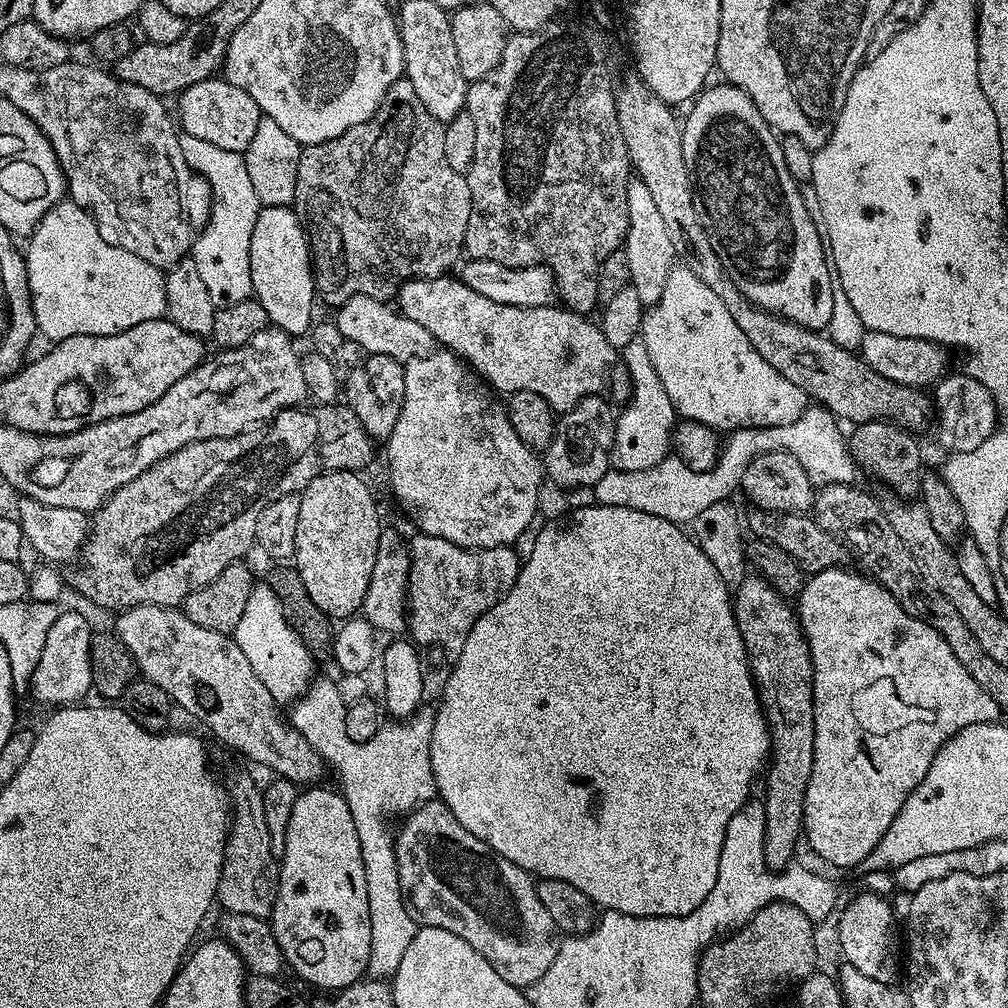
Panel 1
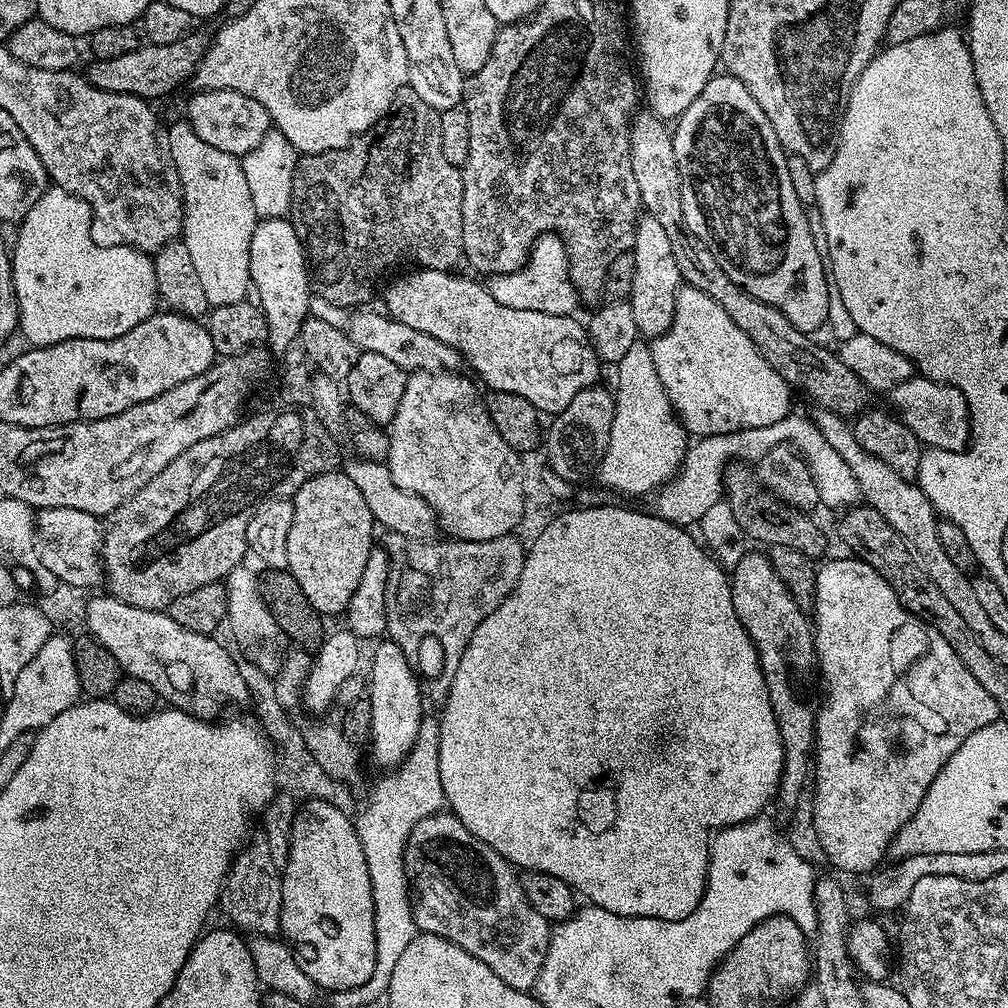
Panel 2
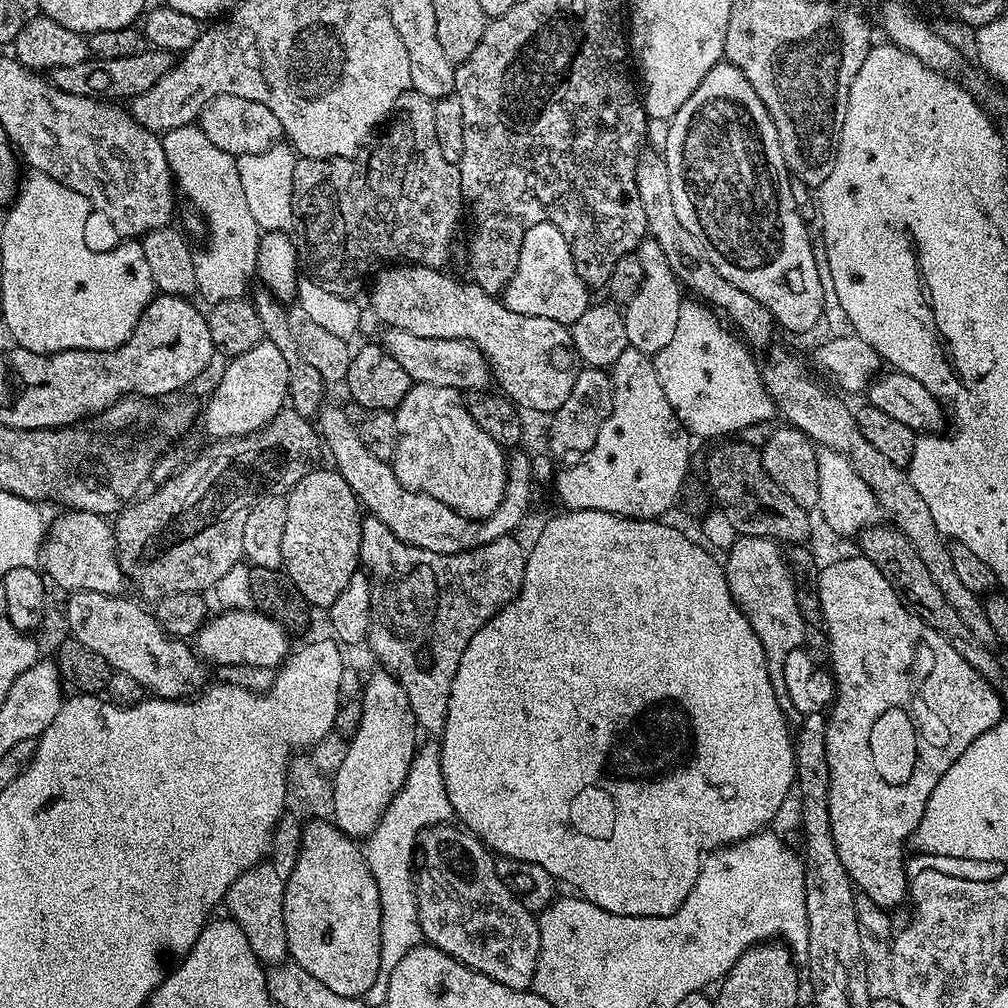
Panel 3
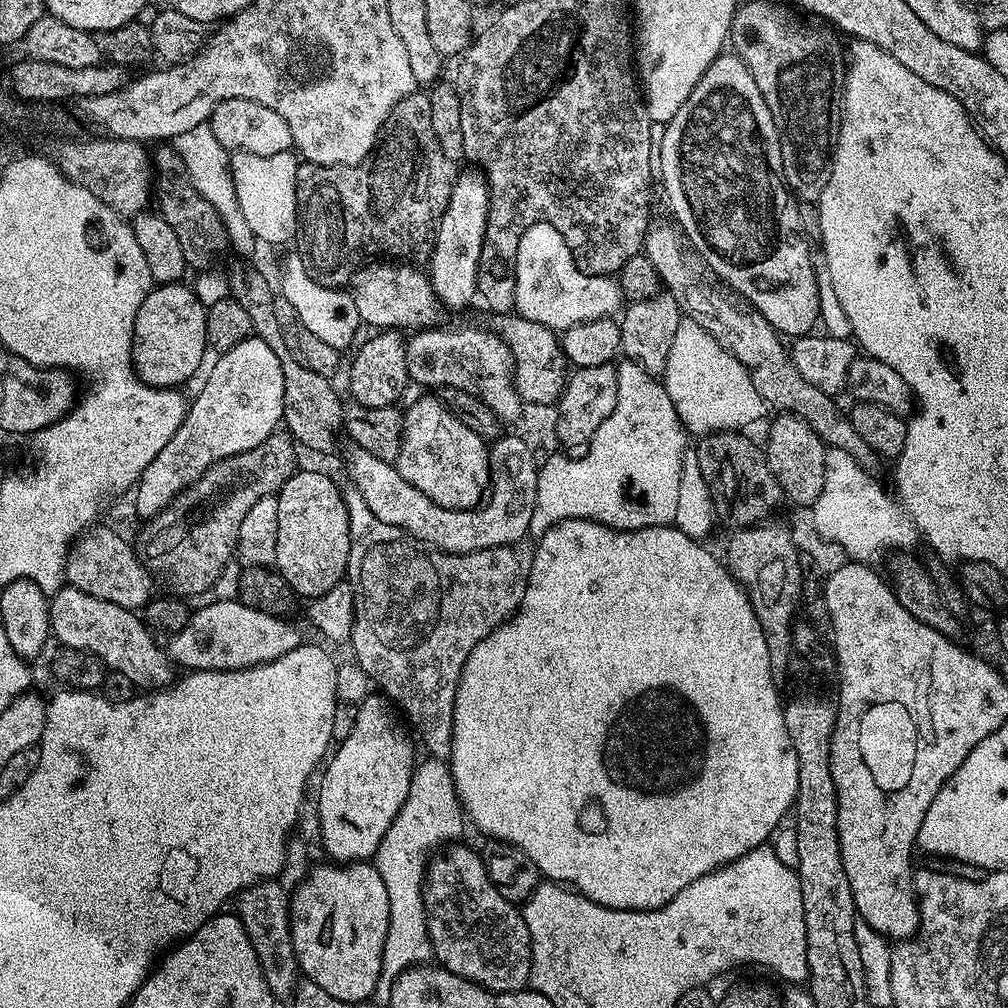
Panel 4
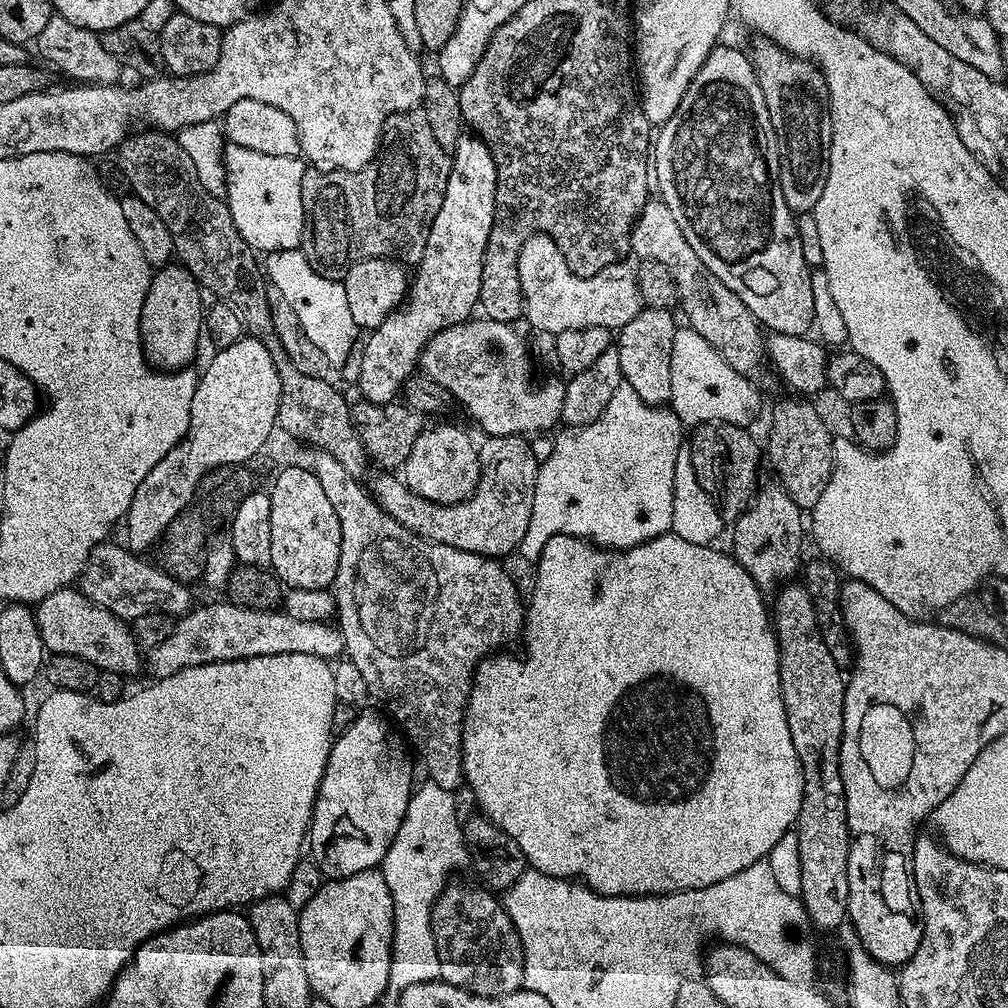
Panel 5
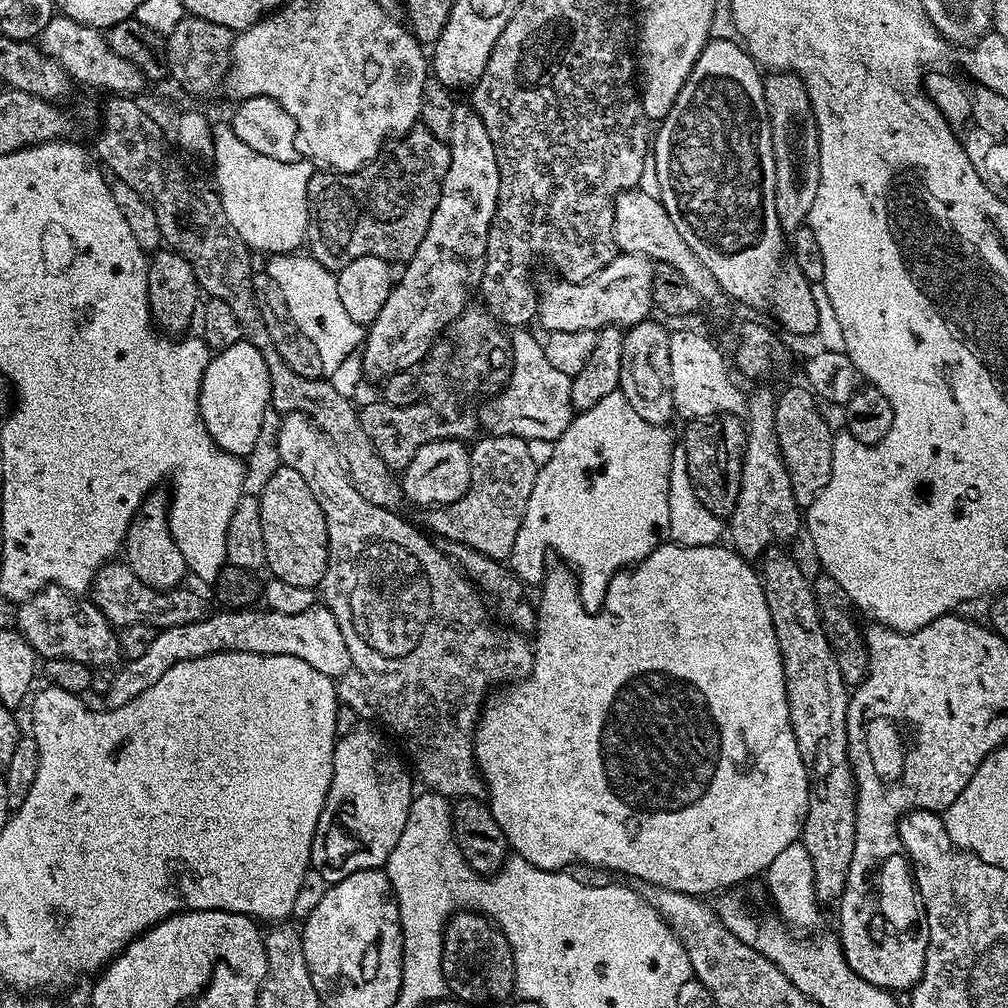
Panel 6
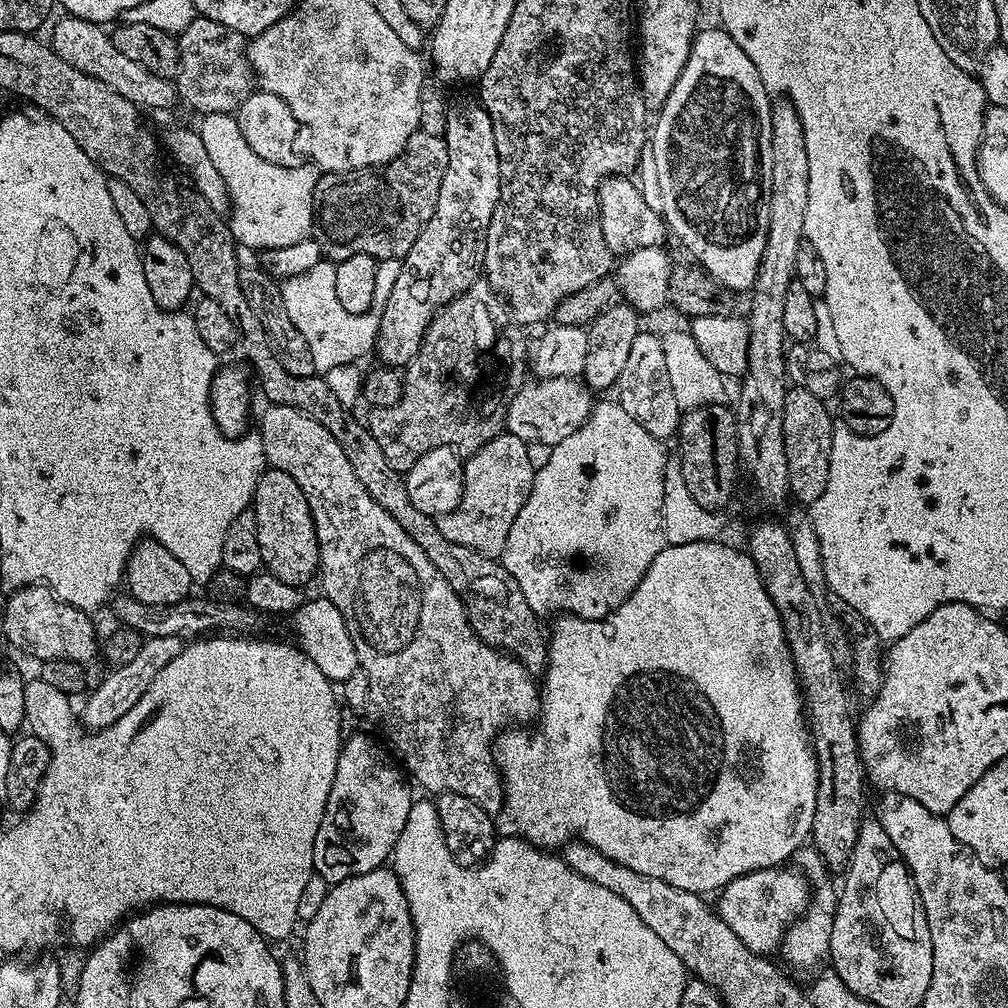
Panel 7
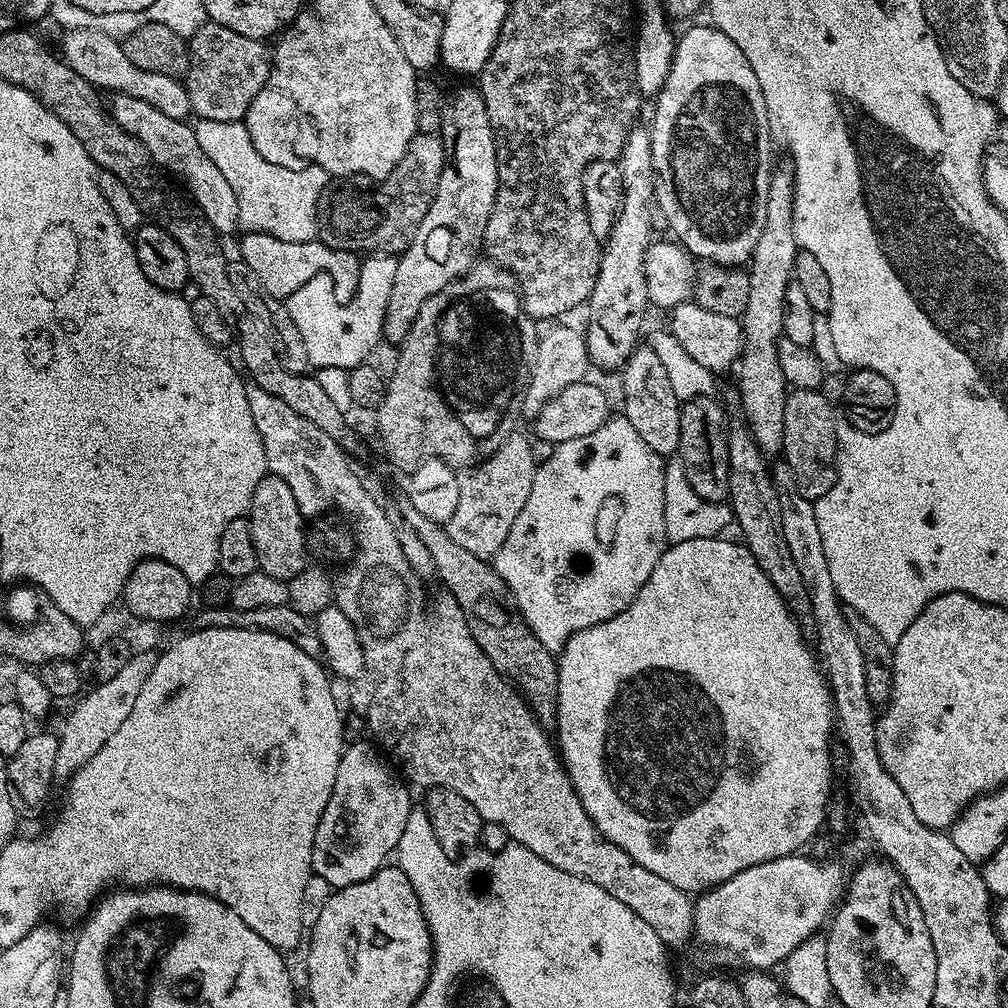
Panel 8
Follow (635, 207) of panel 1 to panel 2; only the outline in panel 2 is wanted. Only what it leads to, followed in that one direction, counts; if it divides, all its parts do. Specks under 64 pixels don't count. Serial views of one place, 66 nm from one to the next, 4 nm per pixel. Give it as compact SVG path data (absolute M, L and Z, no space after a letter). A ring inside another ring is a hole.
M644 214L636 221L636 237L631 250L634 258L634 286L626 303L634 310L634 326L644 338L655 338L670 330L674 318L676 292L682 286L678 262L672 253L670 237L654 217Z

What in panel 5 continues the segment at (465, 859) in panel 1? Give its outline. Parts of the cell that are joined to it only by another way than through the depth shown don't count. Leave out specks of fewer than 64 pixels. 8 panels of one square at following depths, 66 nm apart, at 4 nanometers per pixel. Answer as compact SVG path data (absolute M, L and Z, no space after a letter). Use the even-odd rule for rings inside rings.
M449 883L432 907L432 933L437 946L439 979L479 996L505 996L521 991L524 988L524 951L518 930L501 901L489 889L475 887Z

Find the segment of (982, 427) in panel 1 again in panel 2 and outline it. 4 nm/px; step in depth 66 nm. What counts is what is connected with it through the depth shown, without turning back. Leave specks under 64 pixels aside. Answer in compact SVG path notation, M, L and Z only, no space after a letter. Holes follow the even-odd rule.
M914 374L906 382L894 386L890 393L891 407L900 421L919 438L921 445L941 448L951 452L962 452L970 443L970 421L968 399L955 384L939 384L930 378Z

